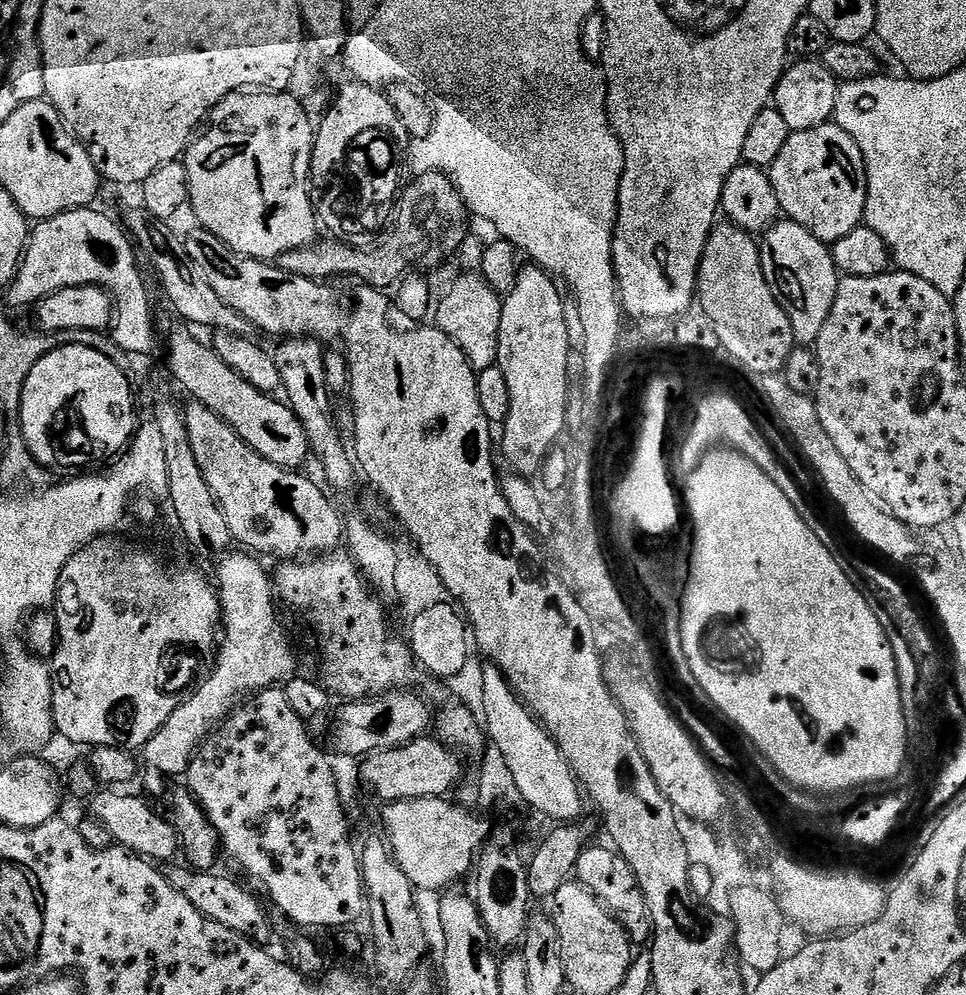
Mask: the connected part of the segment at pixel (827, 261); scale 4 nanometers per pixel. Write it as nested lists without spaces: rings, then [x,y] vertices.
[[[781,218],[763,233],[760,261],[774,298],[790,318],[797,345],[815,345],[818,334],[822,334],[822,326],[826,326],[826,318],[830,318],[842,279],[836,271],[829,245],[814,238],[810,230],[798,226],[793,220]]]

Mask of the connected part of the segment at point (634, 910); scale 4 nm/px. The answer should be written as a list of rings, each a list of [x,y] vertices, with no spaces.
[[[585,847],[576,863],[575,879],[594,893],[609,913],[615,916],[628,932],[628,939],[633,945],[647,945],[652,939],[652,919],[648,913],[646,898],[638,886],[638,878],[634,870],[630,870],[630,862],[626,862],[626,858],[622,858],[619,852],[608,848]]]

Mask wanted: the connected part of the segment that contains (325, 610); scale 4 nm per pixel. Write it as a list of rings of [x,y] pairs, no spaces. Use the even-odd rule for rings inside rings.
[[[340,554],[281,563],[281,568],[274,572],[274,587],[279,603],[283,607],[285,604],[288,608],[297,608],[304,615],[305,622],[316,631],[316,640],[320,643],[319,679],[333,697],[341,696],[344,702],[359,702],[403,689],[414,669],[409,641],[399,640],[394,633],[388,632],[388,616],[384,613],[385,605],[380,597],[365,583],[351,559],[343,560],[336,555]]]

